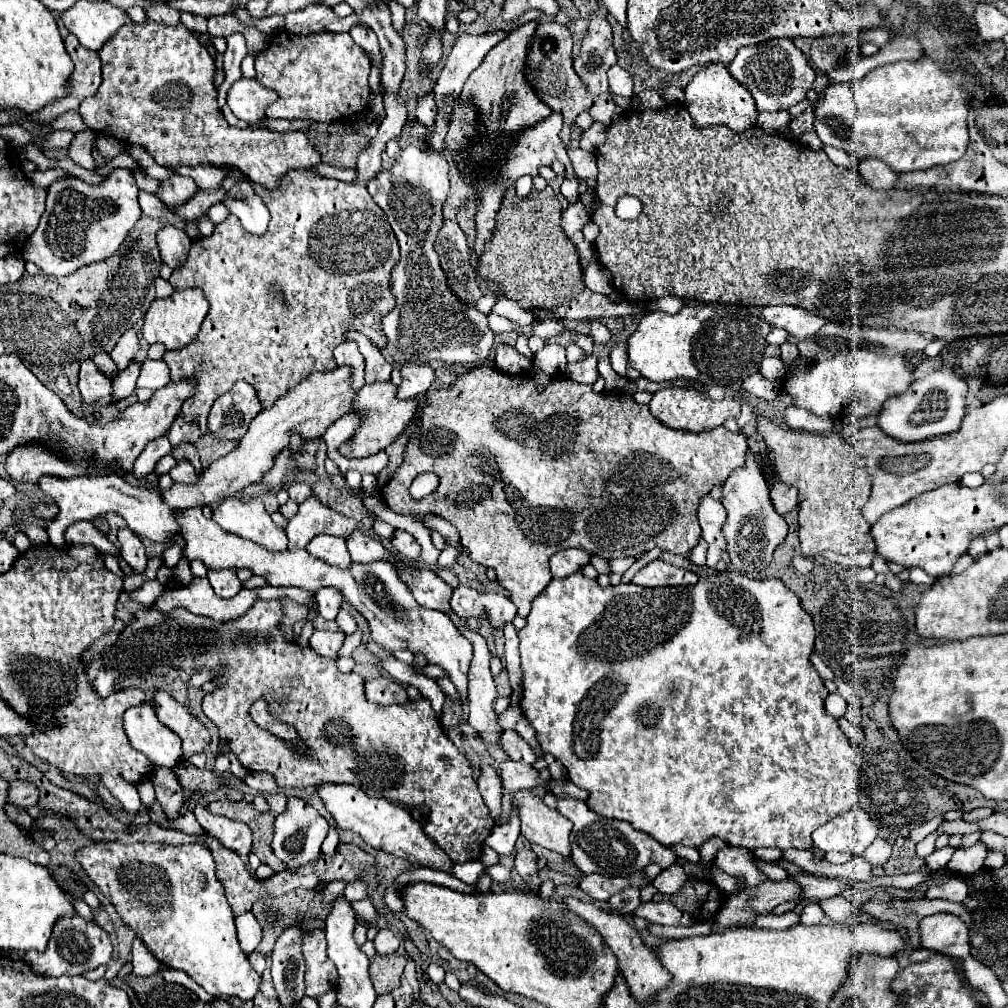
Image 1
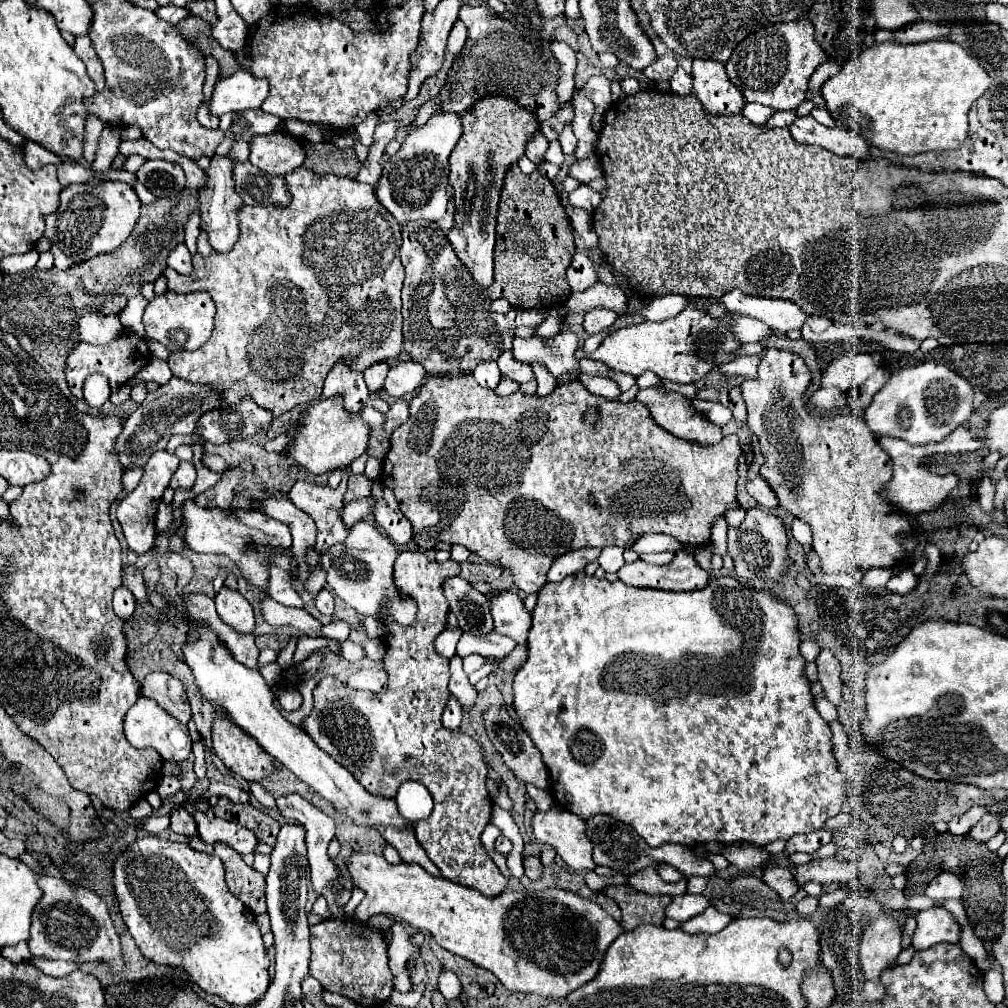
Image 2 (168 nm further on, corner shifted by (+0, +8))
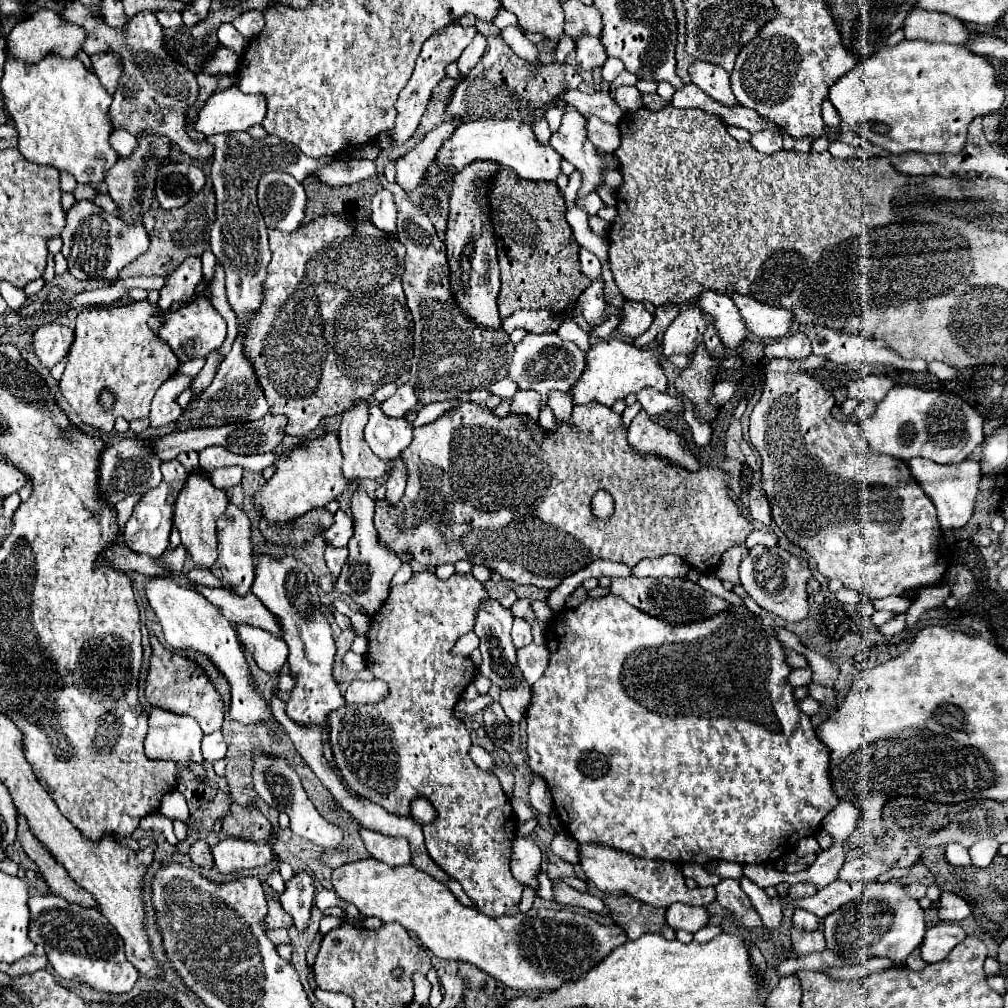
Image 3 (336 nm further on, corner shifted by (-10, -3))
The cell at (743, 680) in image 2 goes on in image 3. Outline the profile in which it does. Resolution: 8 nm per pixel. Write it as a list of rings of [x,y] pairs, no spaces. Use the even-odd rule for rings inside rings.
[[[604,595],[604,597],[598,597],[598,599],[590,597],[580,607],[568,609],[568,615],[564,615],[564,619],[554,619],[550,623],[550,627],[546,631],[546,645],[550,649],[550,663],[548,663],[544,675],[532,685],[532,701],[526,709],[526,725],[528,725],[528,729],[526,729],[528,731],[526,753],[528,753],[530,767],[536,773],[540,773],[542,779],[548,783],[552,799],[554,799],[556,813],[558,813],[560,821],[564,823],[564,827],[568,829],[568,833],[576,841],[580,841],[580,843],[588,843],[588,841],[604,843],[604,845],[610,845],[614,849],[620,849],[620,851],[626,851],[626,853],[634,853],[634,855],[644,857],[644,859],[660,859],[660,861],[670,861],[670,863],[700,863],[700,865],[704,865],[704,861],[712,861],[712,859],[716,859],[716,861],[726,859],[726,861],[740,863],[740,865],[768,863],[768,861],[776,861],[776,859],[792,853],[800,839],[816,835],[816,831],[822,825],[822,819],[840,803],[840,799],[836,799],[836,793],[832,791],[832,779],[828,777],[828,747],[824,747],[824,743],[820,743],[820,739],[816,735],[816,727],[812,725],[812,719],[798,709],[798,701],[794,697],[794,687],[788,683],[788,675],[792,673],[792,667],[788,667],[788,663],[786,663],[786,649],[778,641],[776,631],[772,627],[768,627],[762,617],[758,617],[756,613],[746,609],[744,605],[732,605],[728,611],[720,611],[720,613],[708,617],[708,619],[700,619],[696,623],[682,623],[680,625],[680,623],[664,623],[664,619],[656,619],[654,615],[644,615],[644,611],[632,607],[630,603],[624,603],[624,599],[616,599],[616,595]]]

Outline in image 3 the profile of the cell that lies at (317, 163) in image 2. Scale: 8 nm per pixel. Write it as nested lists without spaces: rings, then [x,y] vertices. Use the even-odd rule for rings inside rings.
[[[308,175],[302,181],[302,187],[308,195],[306,217],[304,223],[326,215],[326,213],[348,213],[356,217],[370,217],[370,199],[380,189],[378,177],[370,177],[366,181],[358,181],[354,185],[328,187],[316,179],[316,175]]]

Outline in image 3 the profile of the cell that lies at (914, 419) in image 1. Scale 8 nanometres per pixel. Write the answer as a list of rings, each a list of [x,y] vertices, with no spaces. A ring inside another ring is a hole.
[[[896,385],[878,403],[876,413],[862,423],[862,439],[872,451],[904,461],[926,457],[936,463],[960,463],[984,441],[983,423],[982,415],[956,393]]]

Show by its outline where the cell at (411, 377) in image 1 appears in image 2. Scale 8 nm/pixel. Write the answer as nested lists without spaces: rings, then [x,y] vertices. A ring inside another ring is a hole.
[[[412,360],[400,362],[390,368],[386,382],[384,382],[384,392],[392,398],[402,398],[406,394],[412,394],[414,390],[420,388],[424,376],[426,376],[426,372],[424,372],[422,364],[412,362]]]

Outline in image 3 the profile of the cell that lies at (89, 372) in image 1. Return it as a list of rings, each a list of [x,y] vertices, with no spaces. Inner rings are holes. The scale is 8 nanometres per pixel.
[[[134,301],[122,307],[96,307],[78,315],[74,331],[76,339],[70,347],[68,365],[60,379],[60,391],[84,423],[110,433],[116,417],[124,417],[126,421],[146,417],[156,389],[176,373],[180,365],[176,355],[148,327],[148,317],[152,313],[156,313],[156,305]],[[104,387],[110,387],[116,395],[112,411],[102,411],[96,405],[96,397]]]

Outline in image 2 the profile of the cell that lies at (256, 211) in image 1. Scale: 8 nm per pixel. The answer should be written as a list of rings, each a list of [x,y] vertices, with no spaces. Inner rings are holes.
[[[250,162],[234,166],[236,188],[248,206],[290,206],[290,190],[282,176],[258,170]]]

